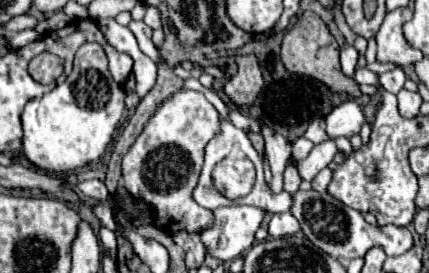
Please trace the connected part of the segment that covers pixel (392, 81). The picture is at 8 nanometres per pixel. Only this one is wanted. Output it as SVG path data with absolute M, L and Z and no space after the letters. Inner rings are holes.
M395 68L395 70L391 70L391 72L381 74L381 76L379 76L379 82L383 84L385 90L397 94L397 92L403 88L403 84L405 84L405 74L403 74L401 68Z

